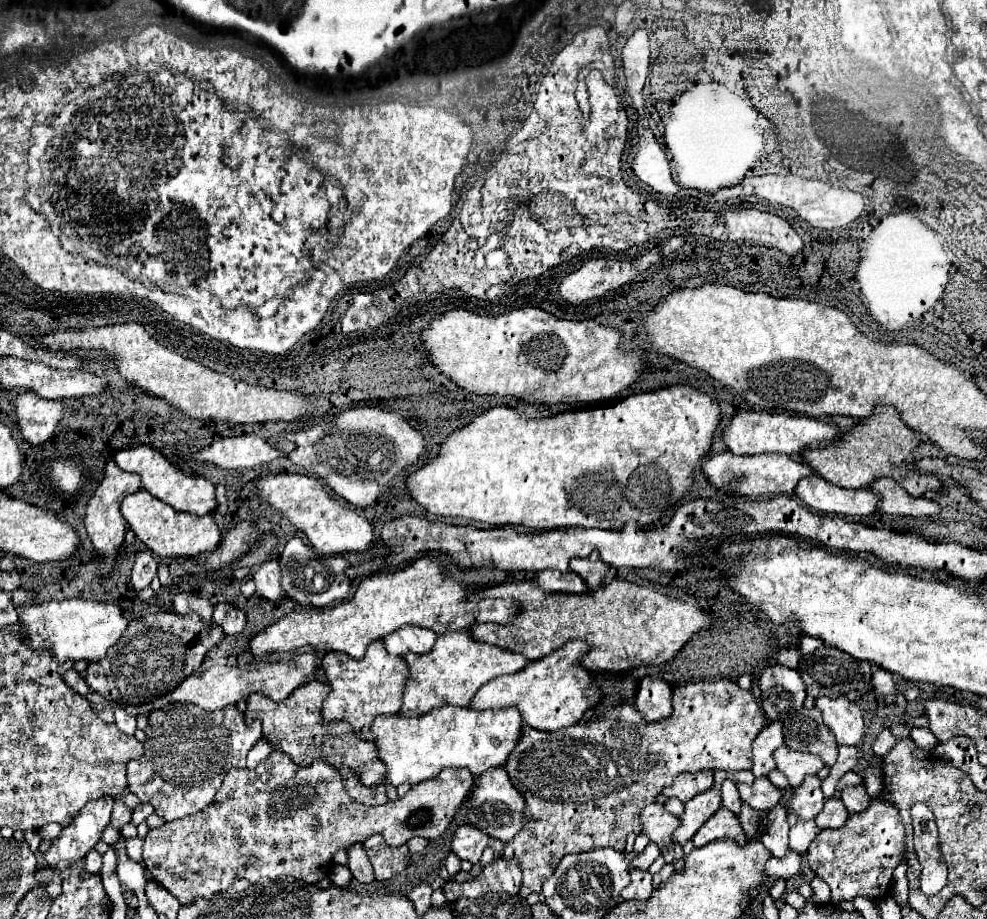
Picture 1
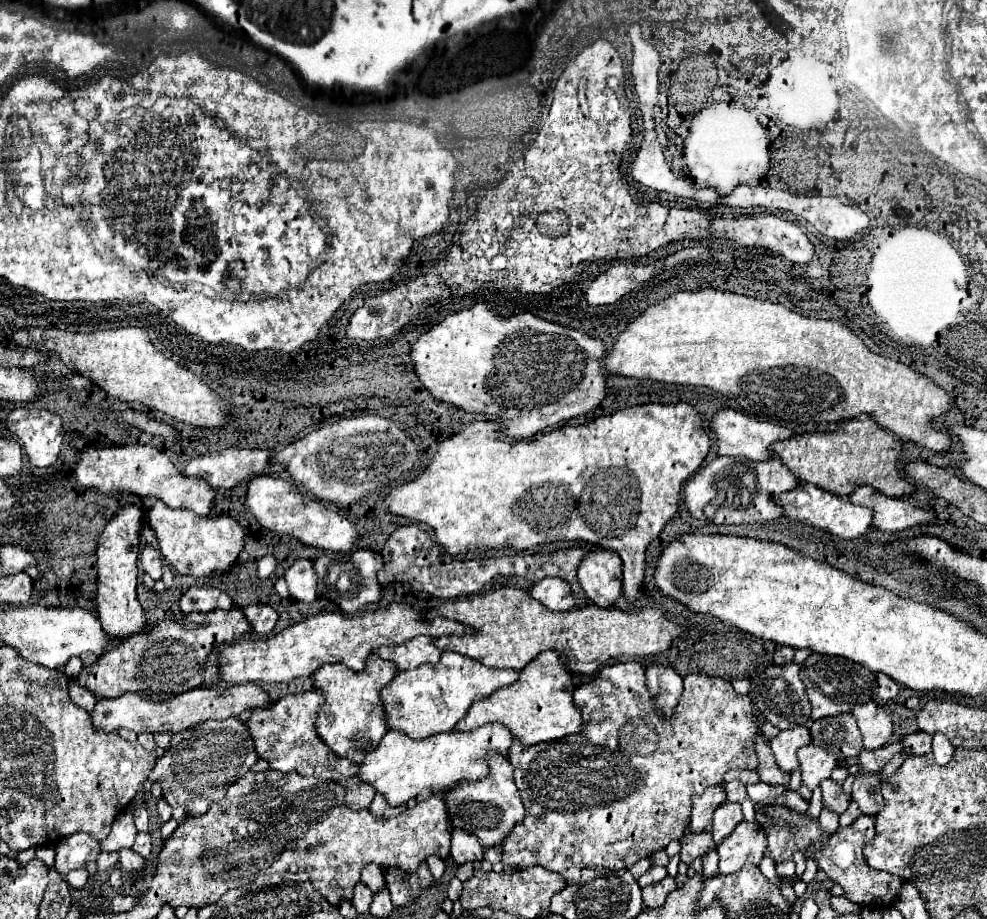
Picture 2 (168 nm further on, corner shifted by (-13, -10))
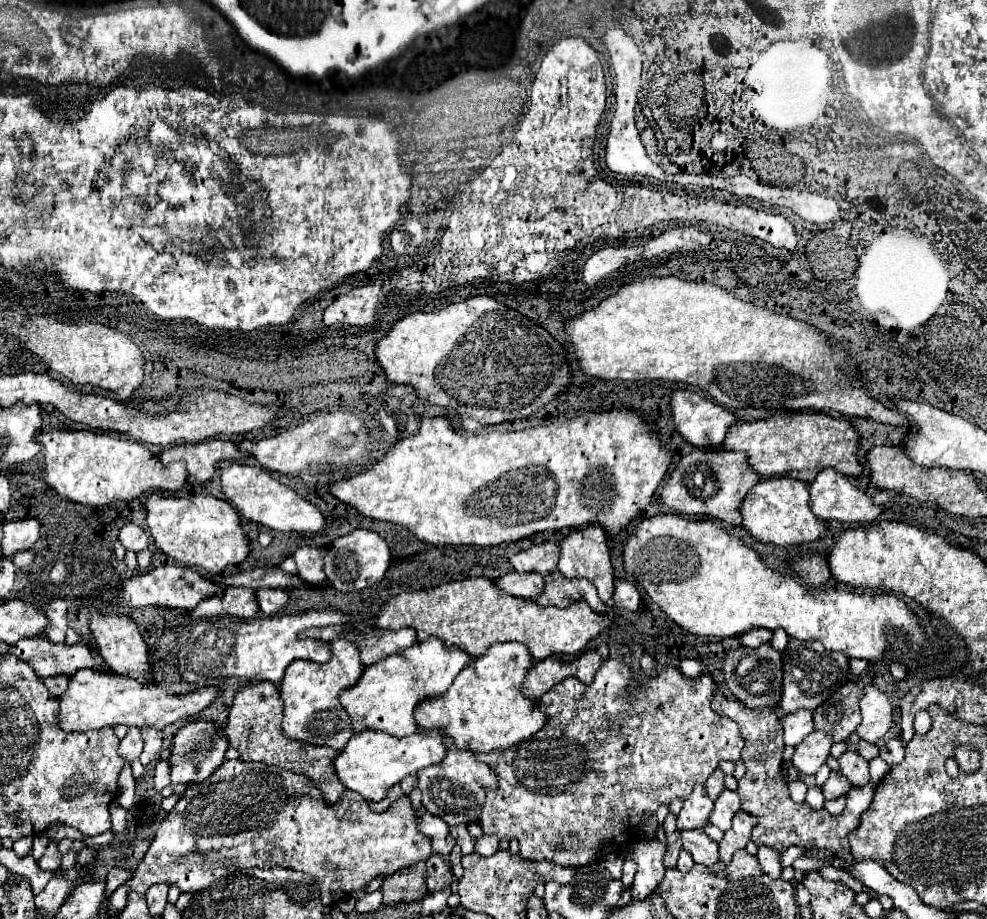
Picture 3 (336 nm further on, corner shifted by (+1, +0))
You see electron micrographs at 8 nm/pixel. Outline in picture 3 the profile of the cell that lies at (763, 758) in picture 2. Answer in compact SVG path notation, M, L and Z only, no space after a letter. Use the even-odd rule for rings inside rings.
M720 691L714 693L712 709L718 715L730 717L736 721L744 735L744 749L742 761L746 763L746 775L738 781L738 795L742 801L742 809L750 815L758 817L758 825L752 831L752 841L756 845L768 845L774 849L788 849L792 845L800 845L806 849L828 849L836 857L842 857L850 865L854 863L850 849L848 849L848 833L860 825L862 813L870 807L876 785L870 781L864 787L852 787L848 791L846 809L840 815L830 815L824 809L812 809L806 803L794 803L788 793L788 781L782 775L782 723L780 715L774 707L750 709L742 701L734 699L732 695L724 695Z

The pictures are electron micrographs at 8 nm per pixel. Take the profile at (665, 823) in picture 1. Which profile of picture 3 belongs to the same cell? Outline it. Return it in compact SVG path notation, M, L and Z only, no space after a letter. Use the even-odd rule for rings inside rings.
M682 831L680 839L696 863L706 867L718 863L718 843L712 841L704 831Z

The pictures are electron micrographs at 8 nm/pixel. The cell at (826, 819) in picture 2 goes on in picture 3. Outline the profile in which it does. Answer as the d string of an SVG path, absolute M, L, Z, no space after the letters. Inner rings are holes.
M820 787L808 789L806 803L808 803L812 809L822 809L822 807L824 807L824 793L822 793L822 789L820 789Z

